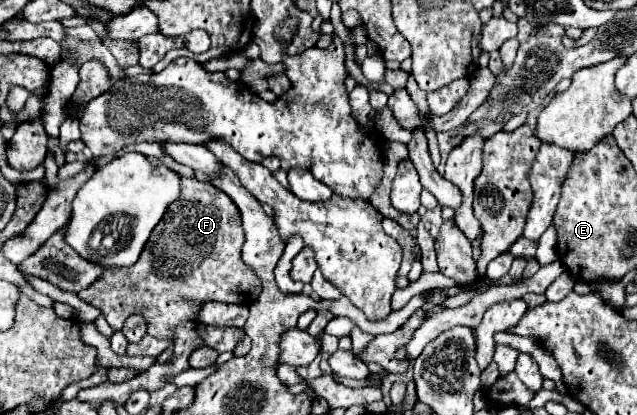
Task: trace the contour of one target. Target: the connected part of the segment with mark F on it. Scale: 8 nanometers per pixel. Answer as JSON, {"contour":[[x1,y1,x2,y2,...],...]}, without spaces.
{"contour":[[180,176,180,198,172,202,172,206,168,206,164,220,156,224,156,230,152,230,152,238,148,238,148,246,144,246,138,262,122,270,104,268,102,276,92,286,78,292,78,296,88,304,100,308,114,330,122,330,122,324,130,314,140,314,146,318,150,336,166,338,172,342,176,324,196,322,194,316,198,312,200,302,254,302,258,298,258,294,262,292,262,284,258,276,248,270,248,266,242,262,242,244,242,218,232,200,208,182,198,182,196,178]]}

